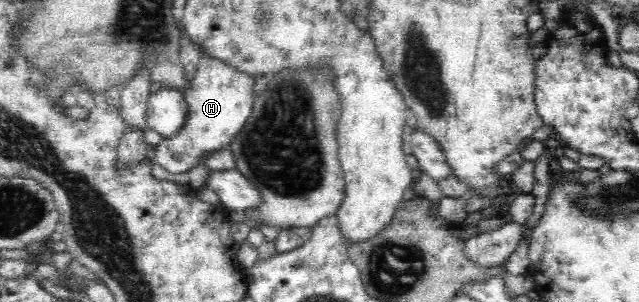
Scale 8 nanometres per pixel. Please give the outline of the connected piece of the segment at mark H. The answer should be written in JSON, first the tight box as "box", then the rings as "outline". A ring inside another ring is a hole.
{"box":[154,55,255,175],"outline":[[[203,55],[191,86],[183,93],[186,117],[182,127],[178,127],[172,135],[162,136],[155,146],[154,162],[170,175],[178,175],[206,163],[209,155],[218,150],[228,149],[229,143],[236,139],[251,116],[255,100],[252,88],[251,79]]]}

